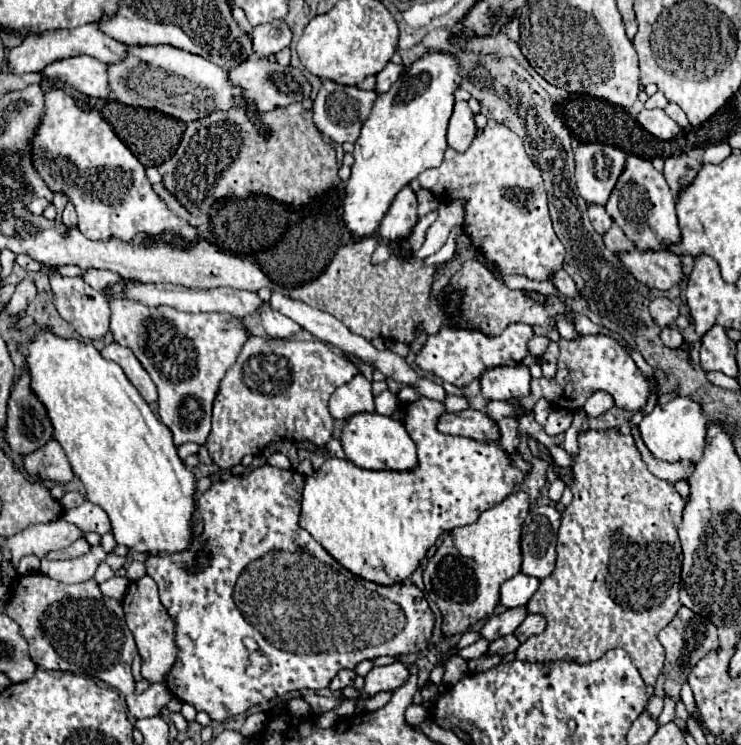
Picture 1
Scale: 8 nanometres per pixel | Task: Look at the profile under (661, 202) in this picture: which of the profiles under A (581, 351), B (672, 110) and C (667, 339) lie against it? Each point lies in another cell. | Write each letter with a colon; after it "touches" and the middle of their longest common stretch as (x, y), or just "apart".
A: apart
B: apart
C: apart

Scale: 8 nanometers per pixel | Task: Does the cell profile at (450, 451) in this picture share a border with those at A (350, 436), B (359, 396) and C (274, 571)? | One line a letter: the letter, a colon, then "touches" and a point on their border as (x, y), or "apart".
A: touches (392, 469)
B: apart
C: touches (331, 555)

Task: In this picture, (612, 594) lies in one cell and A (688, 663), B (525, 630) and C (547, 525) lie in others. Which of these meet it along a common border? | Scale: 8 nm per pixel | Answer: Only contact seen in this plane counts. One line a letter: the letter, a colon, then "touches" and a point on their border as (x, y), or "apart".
A: touches (661, 642)
B: touches (543, 630)
C: touches (555, 549)

